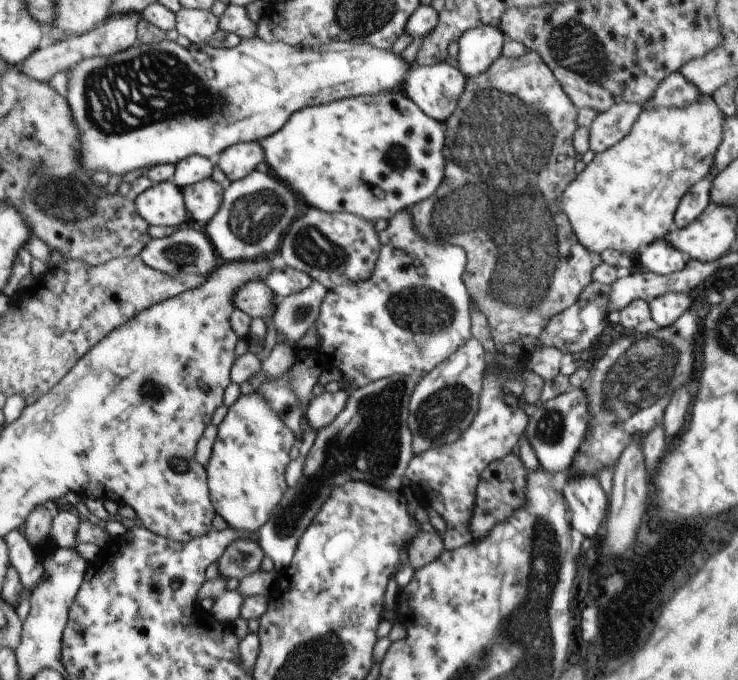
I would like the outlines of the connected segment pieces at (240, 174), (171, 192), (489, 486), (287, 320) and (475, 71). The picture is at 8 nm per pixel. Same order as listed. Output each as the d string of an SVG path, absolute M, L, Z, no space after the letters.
M242 142L228 148L217 163L233 181L243 180L267 161L262 142Z
M175 182L156 183L136 198L138 212L150 225L170 226L179 229L190 220L186 196Z
M517 453L506 458L494 459L488 464L477 487L477 509L469 526L474 541L485 539L498 523L507 521L514 511L526 506L529 499L526 494L528 474L528 469Z
M315 280L307 290L289 299L280 299L274 323L277 330L286 336L285 342L293 345L294 352L318 322L328 292L330 290L322 282Z
M492 26L472 28L461 37L456 60L466 80L489 71L504 53L505 40L505 34Z

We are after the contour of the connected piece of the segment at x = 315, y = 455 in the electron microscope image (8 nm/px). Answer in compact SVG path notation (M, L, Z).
M390 376L371 384L358 386L348 393L348 406L317 435L307 456L301 485L290 487L270 520L260 529L259 543L276 568L293 563L299 542L318 516L319 508L328 502L334 487L348 481L366 481L387 491L401 491L407 484L408 466L413 460L413 435L409 428L409 403L420 378Z

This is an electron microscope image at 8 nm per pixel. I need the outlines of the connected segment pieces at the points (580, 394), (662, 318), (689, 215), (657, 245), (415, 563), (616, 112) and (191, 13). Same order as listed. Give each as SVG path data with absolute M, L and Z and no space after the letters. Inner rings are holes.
M571 388L529 410L525 437L533 447L542 468L550 474L556 474L569 470L589 432L590 410L586 392L582 388Z
M667 292L649 302L651 318L662 326L672 326L690 308L692 300L687 293Z
M706 176L681 200L680 206L678 206L677 212L674 215L678 229L693 223L700 216L700 213L710 204L711 182L712 177Z
M658 239L641 248L639 260L643 270L659 275L670 275L681 271L690 258L681 250L674 248L668 241Z
M422 531L416 538L412 539L412 544L408 548L408 554L410 554L408 562L417 571L434 562L444 550L443 537L435 531Z
M623 102L613 104L608 111L598 113L588 128L590 129L590 150L594 153L601 153L613 147L616 143L620 143L632 130L633 124L640 118L643 110L644 108L638 103Z
M184 8L177 13L177 30L192 44L207 44L220 32L220 18L214 12Z

